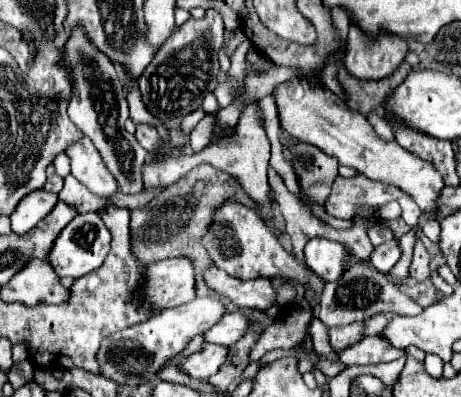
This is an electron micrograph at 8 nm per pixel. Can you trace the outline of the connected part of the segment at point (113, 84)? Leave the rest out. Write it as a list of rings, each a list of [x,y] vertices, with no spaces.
[[[81,28],[73,30],[73,36],[67,40],[65,46],[65,62],[71,66],[71,76],[73,76],[73,98],[67,106],[69,120],[93,140],[97,146],[107,170],[113,174],[117,180],[117,186],[123,194],[137,194],[143,190],[143,176],[141,176],[141,166],[145,162],[147,150],[141,150],[141,144],[133,134],[125,130],[125,120],[129,118],[129,106],[127,98],[119,80],[119,74],[113,66],[113,62],[95,50],[89,40],[85,38]]]

